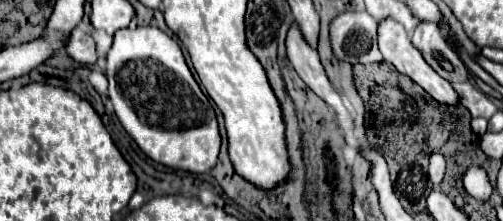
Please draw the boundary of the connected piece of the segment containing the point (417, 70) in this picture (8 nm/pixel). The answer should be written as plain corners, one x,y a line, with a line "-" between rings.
381,20
377,28
379,50
383,60
393,64
401,74
409,76
419,84
429,96
441,104
457,104
457,94
453,86
443,80
421,56
421,52
411,44
405,28
395,20

